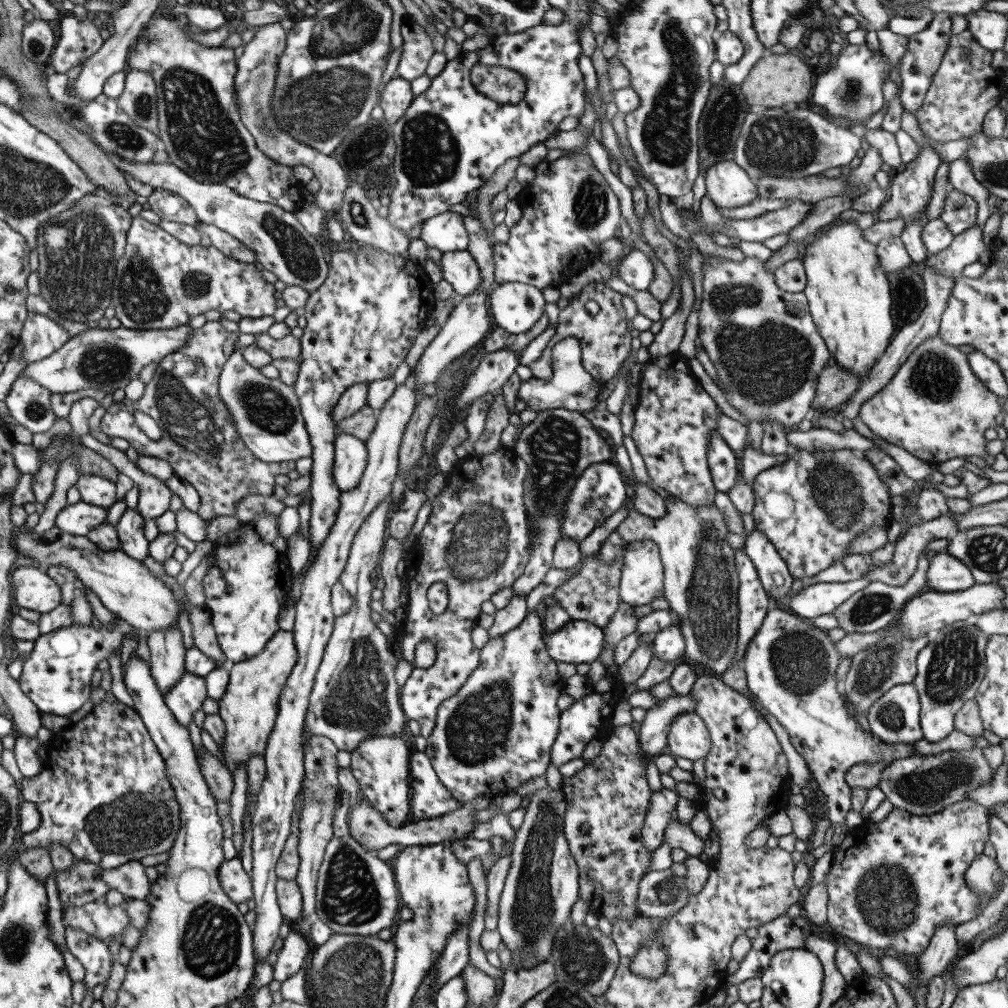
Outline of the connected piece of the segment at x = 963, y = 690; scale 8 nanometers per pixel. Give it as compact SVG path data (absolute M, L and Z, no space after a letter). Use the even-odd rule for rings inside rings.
M956 621L941 630L935 630L929 634L927 644L917 653L916 656L916 676L911 685L915 687L919 698L919 724L923 739L927 742L936 743L943 740L951 730L954 729L953 721L957 710L967 700L973 699L975 692L984 676L985 665L984 648L986 645L986 635L979 632L971 621Z

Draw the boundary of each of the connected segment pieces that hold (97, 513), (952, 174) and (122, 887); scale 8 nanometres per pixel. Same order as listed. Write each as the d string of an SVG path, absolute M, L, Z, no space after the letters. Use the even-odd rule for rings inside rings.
M80 500L74 504L65 505L54 518L54 526L61 532L70 535L85 536L98 524L106 522L107 508L93 506Z
M964 155L949 163L947 181L952 188L971 196L975 200L977 213L974 224L983 227L985 221L991 215L987 206L988 190L975 180L969 162Z
M127 861L115 868L100 872L100 878L108 890L117 890L125 898L144 900L150 882L145 877L143 865L137 861Z

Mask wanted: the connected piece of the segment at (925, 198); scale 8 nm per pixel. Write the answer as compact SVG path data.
M923 144L919 146L919 153L915 155L908 163L904 164L901 172L894 172L890 176L887 197L887 202L882 202L876 211L873 212L874 219L878 221L895 220L899 218L904 222L900 234L900 241L903 243L906 253L911 257L914 262L924 261L926 256L926 250L920 239L921 229L923 225L929 220L925 217L925 206L929 204L929 198L931 198L931 191L933 186L933 179L938 164L940 163L937 152Z

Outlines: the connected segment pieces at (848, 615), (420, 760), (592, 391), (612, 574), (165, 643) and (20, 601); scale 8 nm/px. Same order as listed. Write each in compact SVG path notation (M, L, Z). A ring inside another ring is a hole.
M925 551L919 552L916 570L903 586L888 586L881 582L871 582L869 586L851 594L843 604L833 610L832 614L837 620L837 627L842 628L845 634L871 633L887 628L888 624L897 618L905 603L912 597L918 596L919 591L925 586L925 572L928 570L929 559L930 555L927 555Z
M421 751L410 755L410 812L409 816L416 820L431 817L441 817L447 812L457 810L462 803L455 800L451 793L439 782L427 756Z
M564 338L553 346L551 364L552 373L550 377L538 379L532 376L519 385L517 400L523 400L526 408L535 410L535 412L554 408L583 412L598 407L597 394L604 384L593 380L593 377L582 367L580 348L576 338Z
M597 551L587 556L579 572L569 576L563 584L559 584L552 595L557 605L569 615L570 621L583 620L603 629L607 627L609 619L613 617L615 609L620 604L618 585L622 560L617 560L611 566L607 566L597 559L599 559Z
M179 628L149 632L146 638L149 649L148 665L151 678L159 690L159 694L167 694L171 686L175 686L184 669L184 647L181 643Z
M20 566L10 572L9 581L13 588L13 611L25 608L44 615L61 602L57 583L51 581L43 569Z

